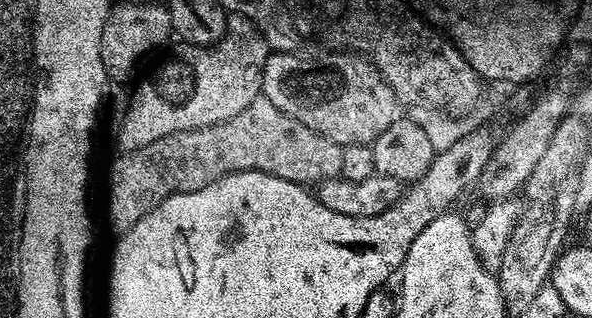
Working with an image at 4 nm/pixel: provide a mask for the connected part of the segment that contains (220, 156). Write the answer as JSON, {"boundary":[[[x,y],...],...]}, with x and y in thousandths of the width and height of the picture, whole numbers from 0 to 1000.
{"boundary":[[[438,302],[424,324],[424,336],[417,336],[397,362],[397,374],[387,374],[370,393],[360,393],[350,406],[324,406],[323,412],[309,412],[296,425],[282,425],[275,437],[269,437],[255,456],[226,481],[204,481],[199,506],[184,531],[184,623],[179,626],[177,645],[184,654],[184,695],[191,704],[193,736],[203,739],[213,733],[221,714],[228,714],[228,701],[235,701],[235,689],[242,689],[242,676],[248,676],[262,651],[269,651],[289,613],[297,607],[321,607],[323,601],[343,601],[343,588],[356,588],[356,575],[363,575],[370,563],[377,563],[392,544],[409,544],[410,538],[438,538],[451,550],[465,550],[471,563],[485,563],[500,582],[517,588],[534,588],[549,569],[568,569],[576,557],[576,528],[579,525],[579,465],[569,456],[559,437],[552,437],[546,425],[539,425],[532,412],[525,412],[525,399],[519,399],[512,387],[505,387],[505,374],[498,374],[492,362],[485,362],[478,349],[471,349],[471,336],[465,336],[465,324],[458,324],[458,311]]]}

